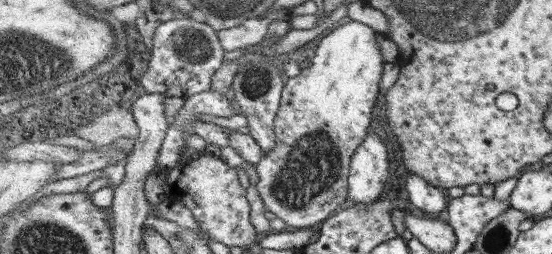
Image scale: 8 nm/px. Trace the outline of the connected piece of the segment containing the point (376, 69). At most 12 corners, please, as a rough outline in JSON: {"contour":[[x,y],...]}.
{"contour":[[346,22],[288,79],[268,211],[311,227],[350,199],[388,64]]}

